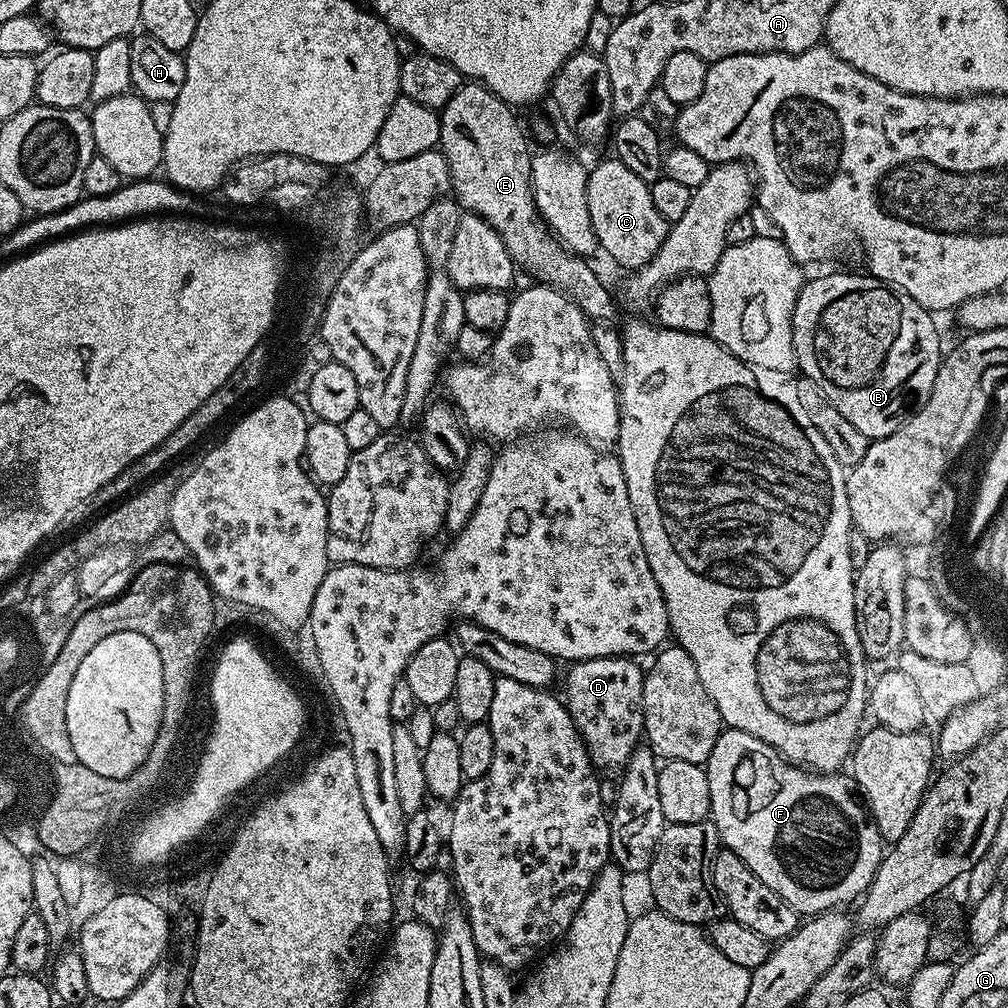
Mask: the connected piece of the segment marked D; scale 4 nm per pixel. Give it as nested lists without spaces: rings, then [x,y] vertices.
[[[603,656],[602,658],[590,658],[589,660],[578,660],[567,665],[568,673],[563,673],[562,684],[564,680],[564,692],[562,691],[562,699],[565,708],[568,709],[568,714],[574,726],[580,731],[580,737],[584,740],[584,745],[588,748],[588,757],[591,758],[593,765],[597,769],[617,768],[623,769],[628,759],[631,758],[632,752],[642,743],[644,736],[644,707],[642,706],[642,690],[644,689],[644,673],[643,667],[639,668],[637,661],[630,656]]]

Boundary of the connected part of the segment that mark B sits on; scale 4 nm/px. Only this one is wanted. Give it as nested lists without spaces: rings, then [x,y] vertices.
[[[832,272],[829,276],[816,276],[807,281],[798,294],[798,302],[792,311],[792,341],[796,351],[796,363],[799,371],[812,379],[822,390],[824,397],[843,414],[852,425],[858,426],[862,434],[866,434],[869,441],[881,440],[898,426],[902,426],[914,415],[921,406],[930,398],[930,390],[934,390],[934,378],[938,378],[938,370],[942,359],[942,348],[940,352],[940,332],[936,329],[933,313],[928,312],[914,298],[910,298],[906,293],[901,292],[891,286],[881,286],[879,283],[872,282],[869,288],[860,288],[860,280],[856,276],[840,276]]]

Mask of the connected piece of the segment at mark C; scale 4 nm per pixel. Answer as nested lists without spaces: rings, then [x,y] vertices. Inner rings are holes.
[[[615,158],[591,165],[586,186],[586,206],[590,210],[590,222],[594,226],[596,243],[616,264],[627,270],[646,266],[650,258],[658,254],[662,242],[666,242],[670,227],[666,218],[658,214],[654,198],[650,198],[650,186],[622,162]]]

